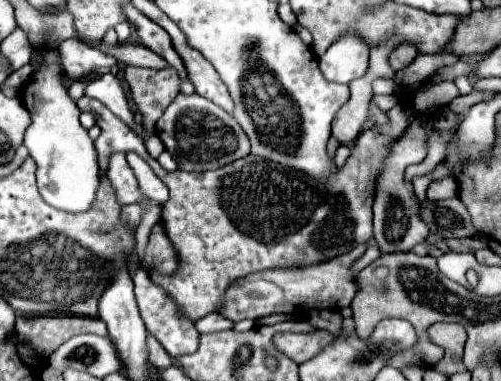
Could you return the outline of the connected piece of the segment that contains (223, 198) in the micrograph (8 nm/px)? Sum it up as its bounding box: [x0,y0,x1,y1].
[78,96,412,322]

